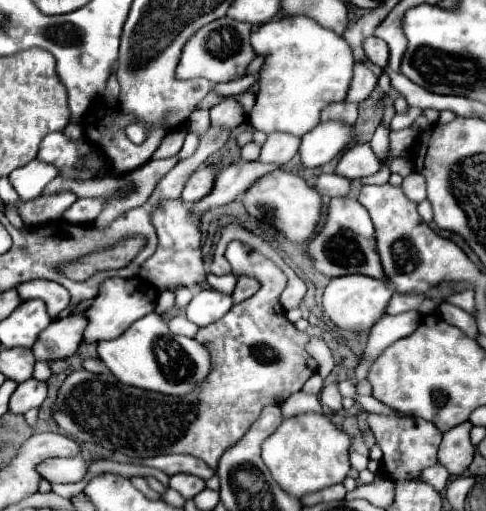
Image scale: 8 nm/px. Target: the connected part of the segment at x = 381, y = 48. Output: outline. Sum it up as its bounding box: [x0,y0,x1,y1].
[363,37,389,67]

